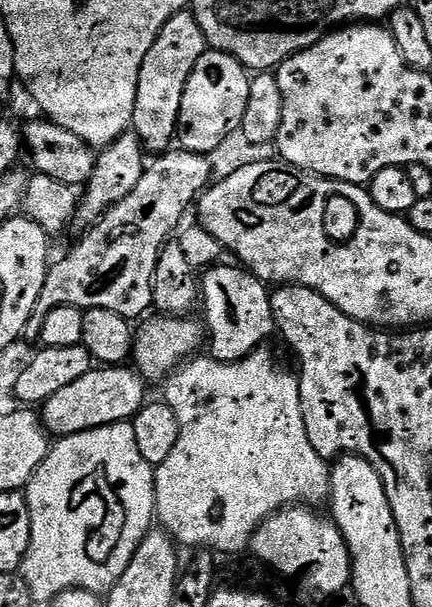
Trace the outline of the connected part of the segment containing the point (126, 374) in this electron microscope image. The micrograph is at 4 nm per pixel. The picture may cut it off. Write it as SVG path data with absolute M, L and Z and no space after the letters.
M99 365L85 377L65 385L47 402L42 404L43 426L52 436L76 435L89 429L97 429L114 423L125 423L134 419L136 413L148 402L148 384L138 371L127 365Z

